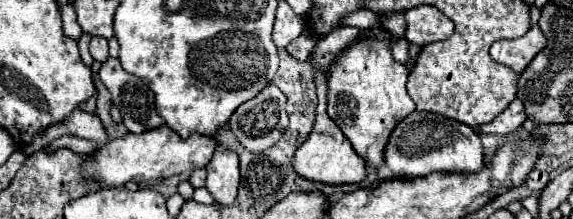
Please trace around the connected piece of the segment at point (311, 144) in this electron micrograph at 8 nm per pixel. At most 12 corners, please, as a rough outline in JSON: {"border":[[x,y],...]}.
{"border":[[309,57],[317,121],[293,169],[309,181],[365,179],[365,161],[327,115],[327,72]]}

